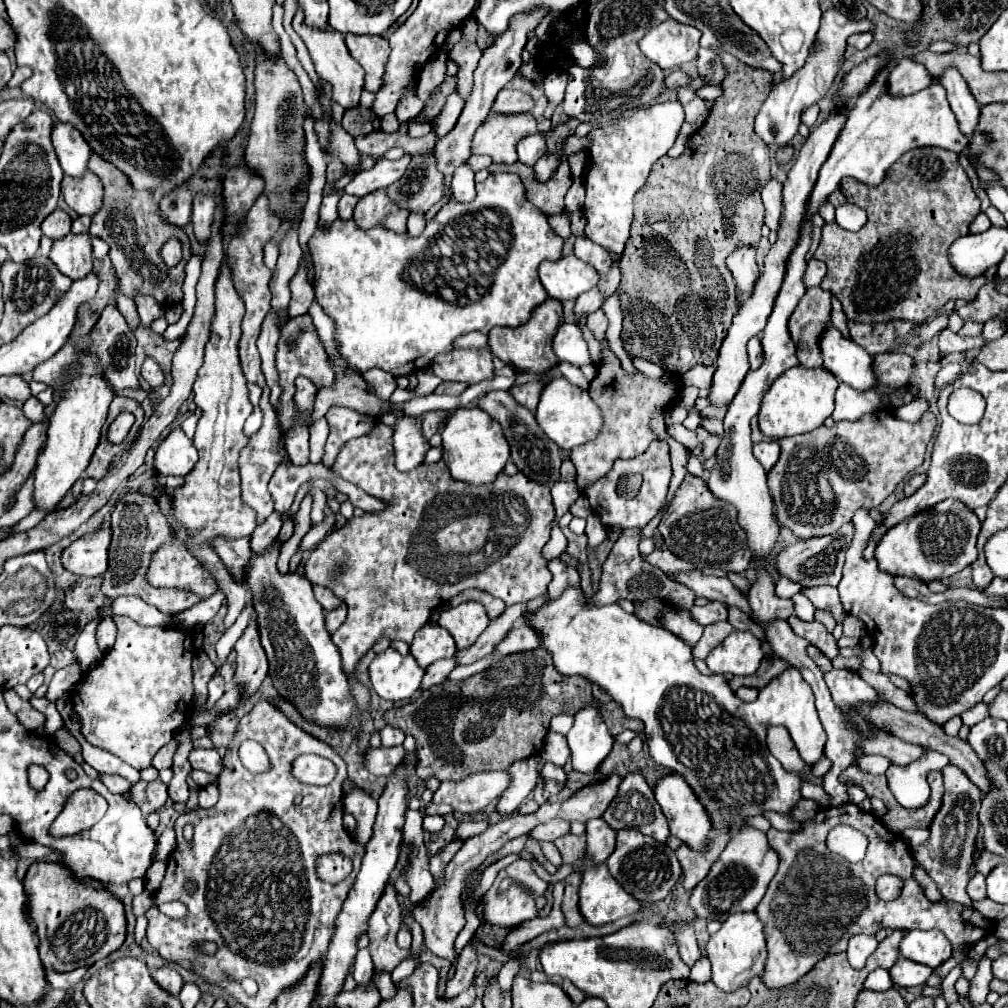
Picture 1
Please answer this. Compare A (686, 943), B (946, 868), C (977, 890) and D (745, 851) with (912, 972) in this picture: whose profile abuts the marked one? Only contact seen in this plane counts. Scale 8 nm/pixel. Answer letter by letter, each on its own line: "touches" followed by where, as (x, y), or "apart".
A: apart
B: apart
C: apart
D: apart

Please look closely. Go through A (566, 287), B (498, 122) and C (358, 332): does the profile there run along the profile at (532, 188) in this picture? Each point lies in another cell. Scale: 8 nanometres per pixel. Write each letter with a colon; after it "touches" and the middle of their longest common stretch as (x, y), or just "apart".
A: apart
B: touches (505, 163)
C: touches (524, 190)

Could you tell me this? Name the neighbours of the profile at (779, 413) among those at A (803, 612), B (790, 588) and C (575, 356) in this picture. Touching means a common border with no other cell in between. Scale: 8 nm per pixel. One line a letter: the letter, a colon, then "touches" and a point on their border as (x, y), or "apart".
A: apart
B: apart
C: apart

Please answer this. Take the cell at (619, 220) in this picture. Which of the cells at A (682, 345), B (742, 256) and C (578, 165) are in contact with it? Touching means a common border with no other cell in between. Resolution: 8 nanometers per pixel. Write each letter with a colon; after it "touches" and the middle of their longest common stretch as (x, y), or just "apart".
A: touches (633, 205)
B: apart
C: touches (592, 165)

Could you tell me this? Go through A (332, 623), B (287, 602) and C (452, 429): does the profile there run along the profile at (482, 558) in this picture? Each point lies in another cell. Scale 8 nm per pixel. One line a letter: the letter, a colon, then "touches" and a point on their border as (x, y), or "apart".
A: touches (344, 619)
B: touches (340, 656)
C: touches (465, 481)

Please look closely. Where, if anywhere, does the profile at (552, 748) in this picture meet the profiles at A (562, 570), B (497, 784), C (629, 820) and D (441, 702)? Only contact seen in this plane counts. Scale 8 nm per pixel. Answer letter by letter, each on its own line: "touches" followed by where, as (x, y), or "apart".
A: apart
B: apart
C: apart
D: touches (543, 741)

